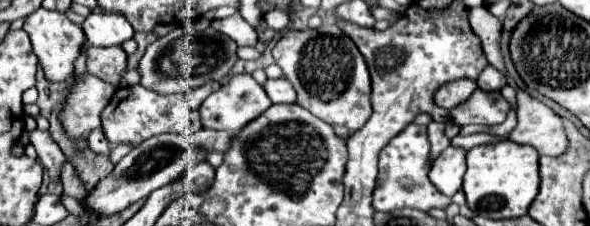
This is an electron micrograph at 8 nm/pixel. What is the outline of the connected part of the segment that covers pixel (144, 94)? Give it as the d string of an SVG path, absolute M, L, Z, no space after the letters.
M209 82L189 94L185 92L185 94L169 94L169 96L157 94L143 86L123 86L115 90L111 102L103 108L101 114L103 134L111 144L133 144L133 146L141 144L143 140L155 134L165 134L165 132L195 134L195 130L203 130L199 118L199 106L219 86L221 86L219 82Z

